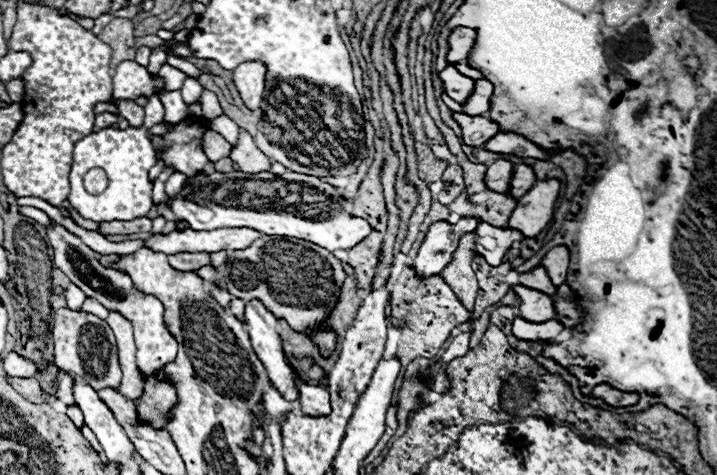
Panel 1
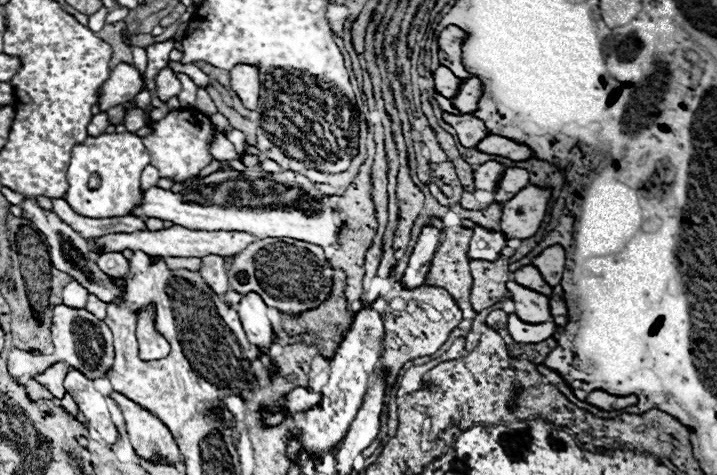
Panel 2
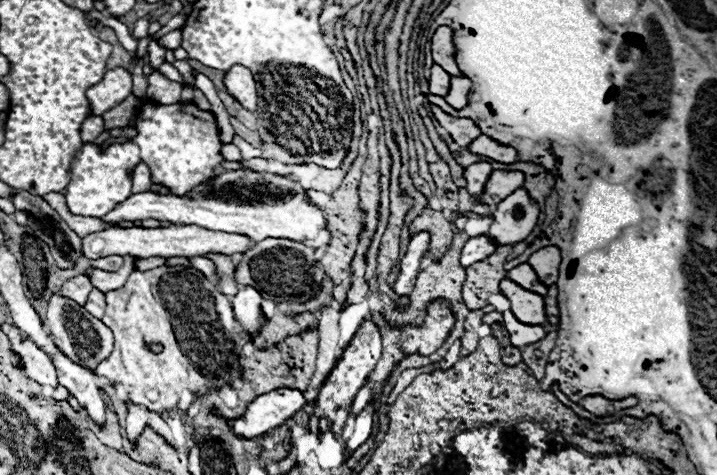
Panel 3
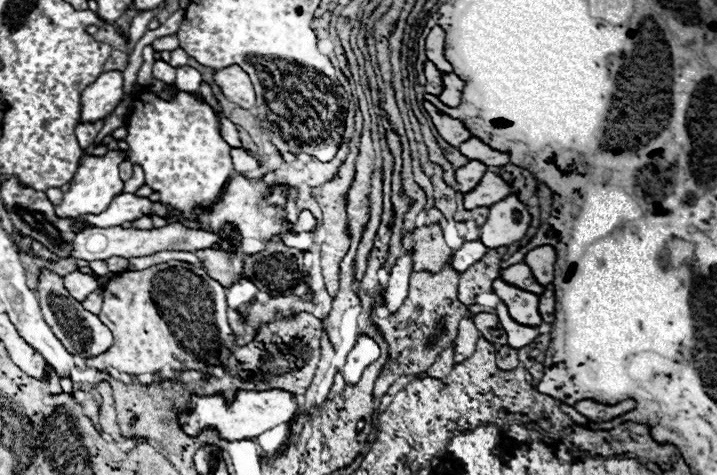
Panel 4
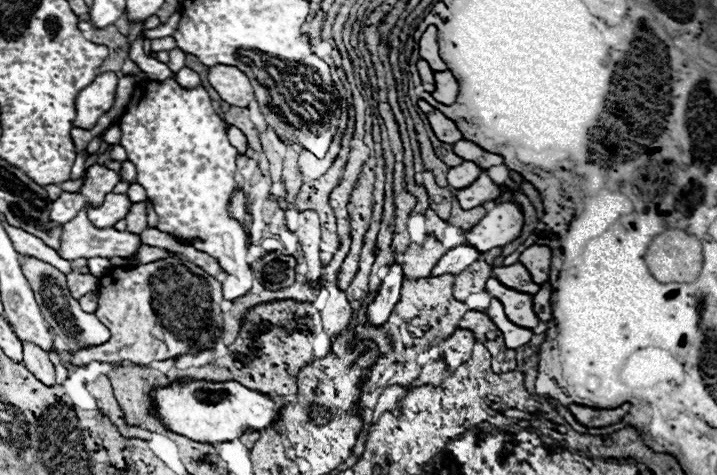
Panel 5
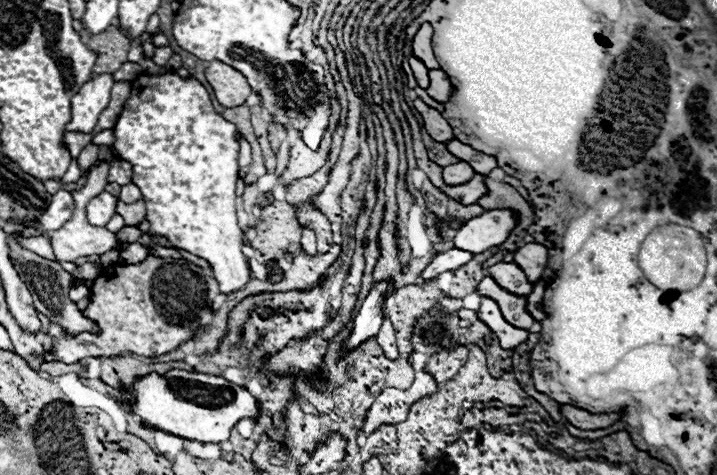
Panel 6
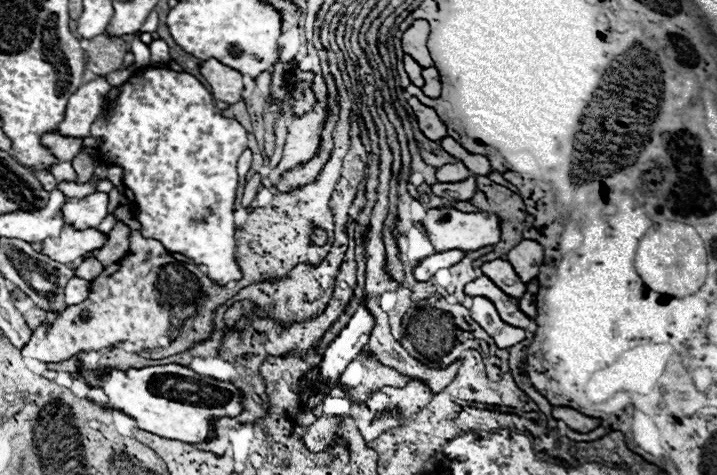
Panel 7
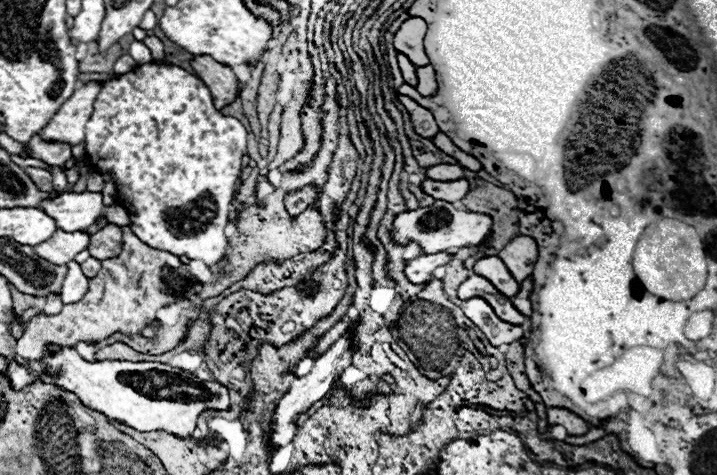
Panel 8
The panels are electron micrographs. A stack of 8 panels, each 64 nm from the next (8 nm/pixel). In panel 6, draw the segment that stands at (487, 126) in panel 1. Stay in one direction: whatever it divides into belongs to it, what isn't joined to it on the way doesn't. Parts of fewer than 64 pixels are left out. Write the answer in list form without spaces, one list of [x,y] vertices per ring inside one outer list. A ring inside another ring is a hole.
[[[420,98],[414,100],[414,108],[420,112],[422,120],[424,120],[424,128],[426,132],[436,140],[436,142],[448,142],[454,138],[450,124],[440,116],[440,112],[436,112],[434,108],[426,106]]]

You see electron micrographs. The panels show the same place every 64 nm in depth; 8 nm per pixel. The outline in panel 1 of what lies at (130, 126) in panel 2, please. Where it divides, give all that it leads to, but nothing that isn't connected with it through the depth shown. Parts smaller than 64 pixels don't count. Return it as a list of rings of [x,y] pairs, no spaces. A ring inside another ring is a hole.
[[[120,100],[116,102],[118,110],[120,110],[120,116],[128,120],[128,124],[132,128],[140,128],[142,122],[144,122],[144,108],[138,106],[134,100]]]

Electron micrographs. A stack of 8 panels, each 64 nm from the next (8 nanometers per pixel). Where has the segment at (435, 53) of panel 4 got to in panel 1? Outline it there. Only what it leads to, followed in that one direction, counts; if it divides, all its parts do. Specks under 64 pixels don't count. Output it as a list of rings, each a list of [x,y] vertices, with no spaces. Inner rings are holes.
[[[464,26],[454,28],[450,32],[450,36],[448,36],[448,54],[446,54],[446,60],[462,76],[478,80],[478,78],[482,78],[482,74],[466,64],[466,58],[468,58],[468,52],[470,52],[472,44],[474,44],[474,38],[476,38],[476,32],[472,28],[464,28]]]

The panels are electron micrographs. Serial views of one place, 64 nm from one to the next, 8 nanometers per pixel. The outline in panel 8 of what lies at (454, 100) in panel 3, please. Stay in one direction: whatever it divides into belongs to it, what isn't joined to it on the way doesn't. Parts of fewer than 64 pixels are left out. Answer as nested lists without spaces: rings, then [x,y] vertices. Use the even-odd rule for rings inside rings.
[[[430,64],[428,66],[418,66],[416,68],[416,76],[418,76],[416,90],[422,96],[432,96],[432,92],[436,92],[436,74],[434,74],[434,68]]]

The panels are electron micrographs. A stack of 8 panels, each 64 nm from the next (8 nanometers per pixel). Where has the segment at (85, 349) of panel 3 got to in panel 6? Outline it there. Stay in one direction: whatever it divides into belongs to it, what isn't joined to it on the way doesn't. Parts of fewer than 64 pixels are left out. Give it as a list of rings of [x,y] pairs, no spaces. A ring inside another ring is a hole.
[[[8,238],[8,246],[10,246],[10,258],[12,258],[12,264],[14,264],[14,270],[18,272],[18,276],[22,278],[22,282],[28,286],[30,294],[32,294],[32,300],[34,300],[34,306],[38,312],[46,314],[50,318],[50,322],[58,324],[58,326],[64,326],[68,332],[82,332],[82,330],[96,330],[94,324],[90,320],[86,320],[78,306],[68,298],[68,288],[70,288],[70,280],[74,274],[66,272],[58,262],[52,262],[48,258],[42,258],[26,248],[20,246],[18,240],[14,238]]]

